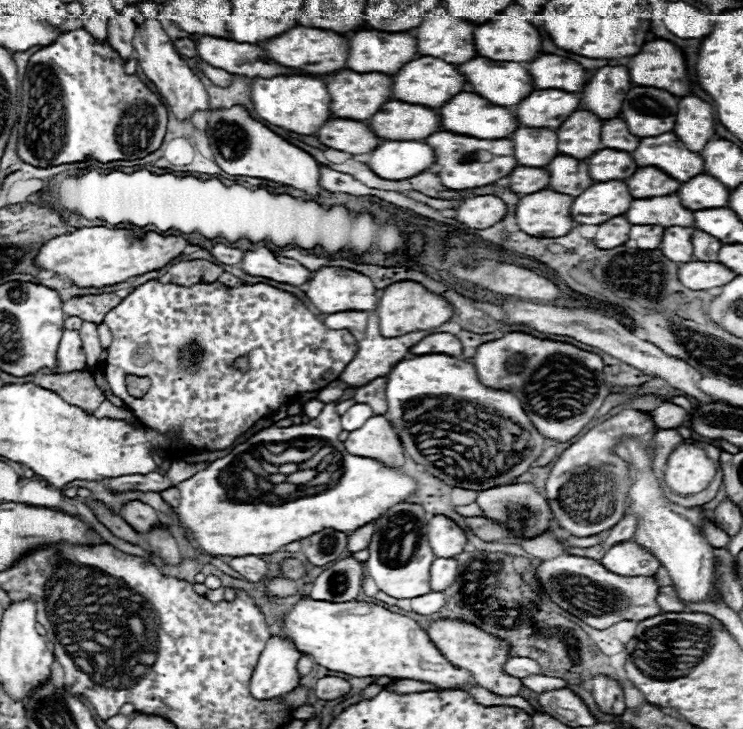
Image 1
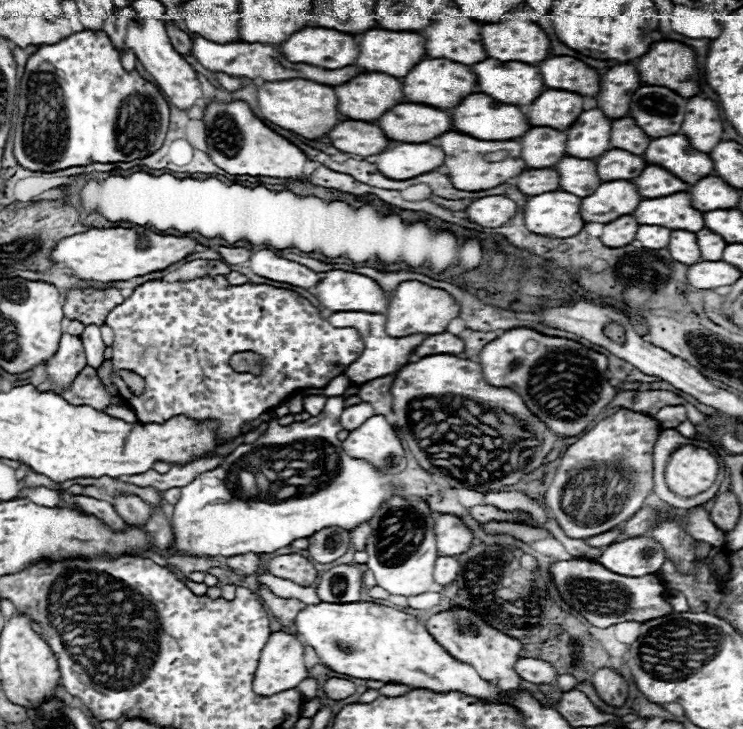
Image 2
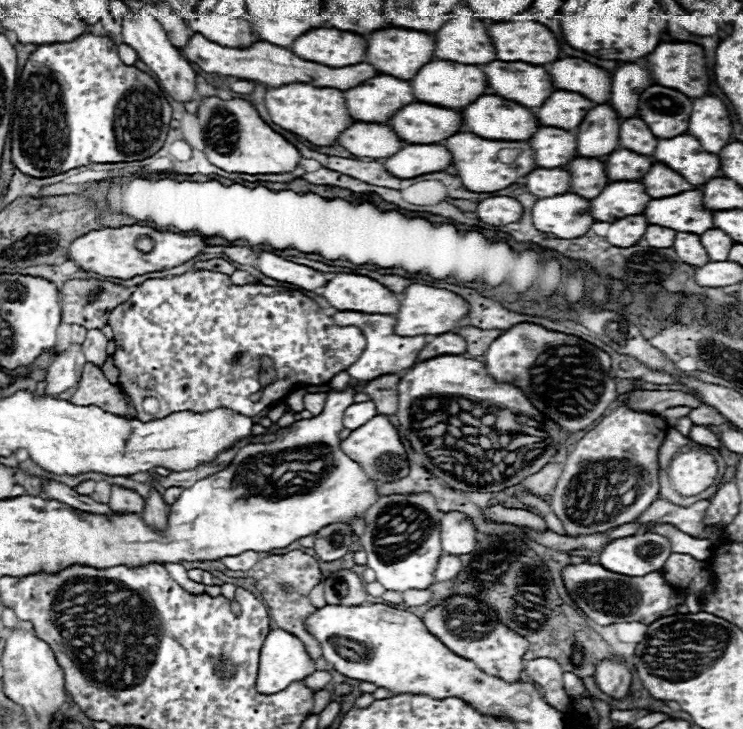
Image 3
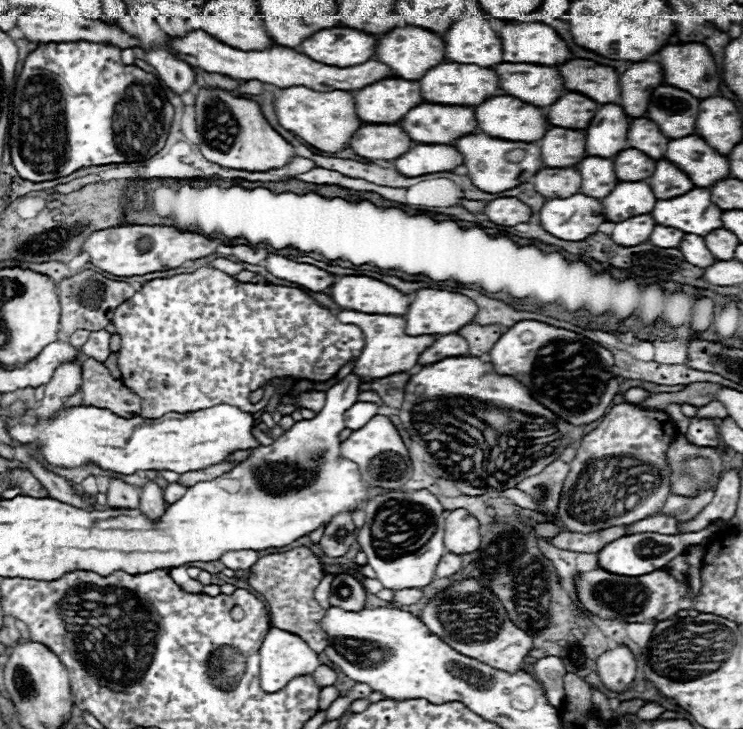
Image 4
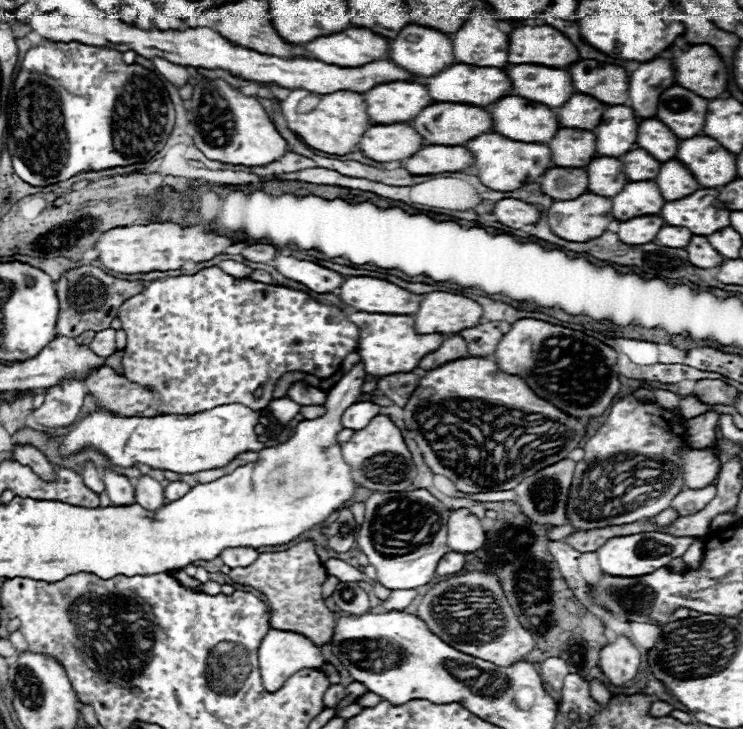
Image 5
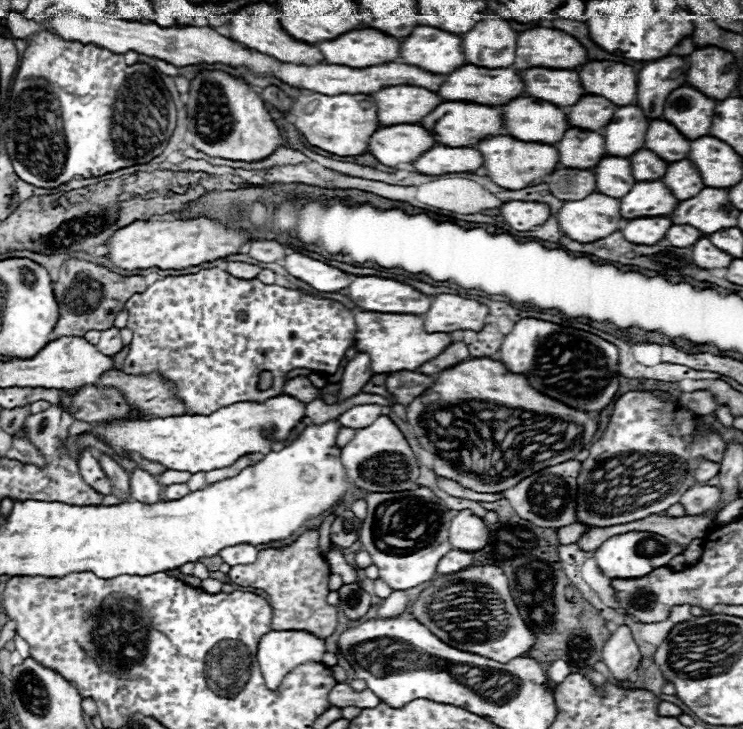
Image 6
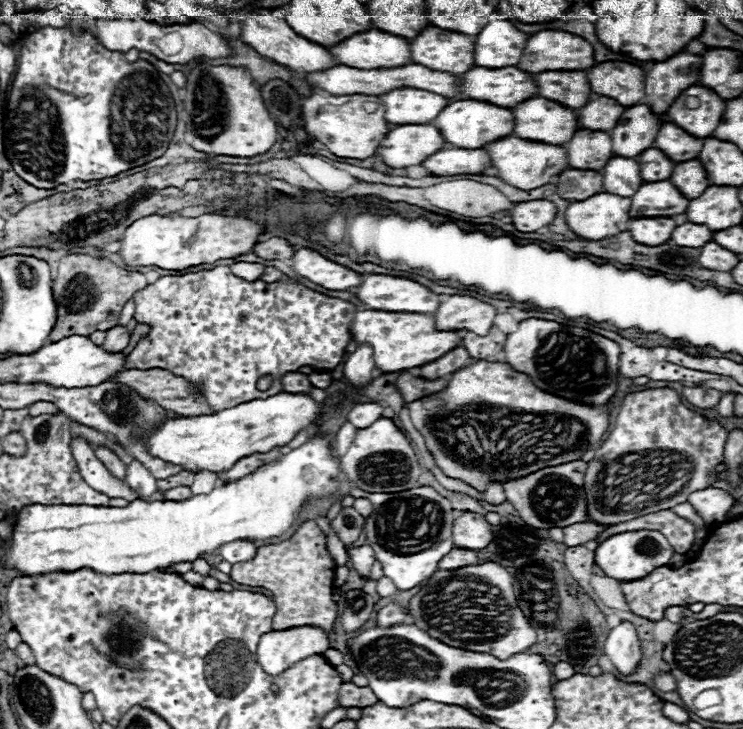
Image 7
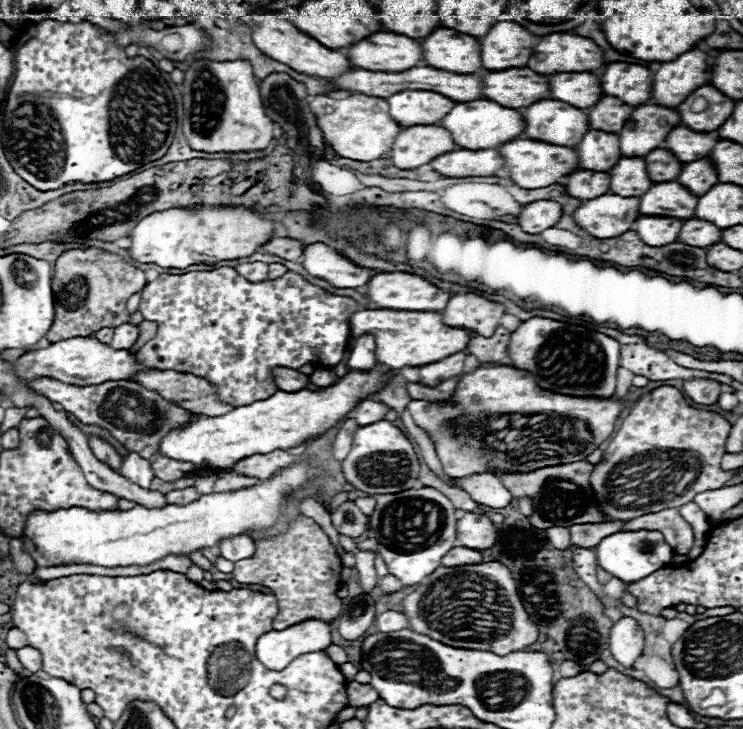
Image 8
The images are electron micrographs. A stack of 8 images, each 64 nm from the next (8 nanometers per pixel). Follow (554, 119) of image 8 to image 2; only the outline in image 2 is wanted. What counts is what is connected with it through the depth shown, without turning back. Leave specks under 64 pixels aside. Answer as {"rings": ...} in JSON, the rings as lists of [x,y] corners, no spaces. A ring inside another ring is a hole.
{"rings":[[[470,94],[468,98],[464,98],[464,102],[460,106],[456,106],[448,112],[452,114],[454,130],[458,130],[462,134],[470,134],[480,140],[514,140],[514,138],[522,138],[532,128],[532,124],[528,122],[528,118],[520,110],[520,106],[496,102],[494,98],[490,98],[486,94]]]}

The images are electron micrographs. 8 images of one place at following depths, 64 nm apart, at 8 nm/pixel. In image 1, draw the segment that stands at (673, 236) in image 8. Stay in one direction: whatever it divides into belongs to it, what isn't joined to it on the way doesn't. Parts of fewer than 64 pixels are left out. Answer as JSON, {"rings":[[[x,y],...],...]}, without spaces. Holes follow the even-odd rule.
{"rings":[[[616,216],[600,224],[594,242],[598,244],[598,248],[610,250],[622,246],[628,240],[628,234],[630,234],[630,224],[626,224],[626,216]]]}

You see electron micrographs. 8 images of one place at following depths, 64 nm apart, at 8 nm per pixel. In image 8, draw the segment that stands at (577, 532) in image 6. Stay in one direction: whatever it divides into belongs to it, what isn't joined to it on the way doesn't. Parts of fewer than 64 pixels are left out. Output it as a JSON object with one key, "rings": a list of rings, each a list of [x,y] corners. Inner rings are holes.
{"rings":[[[622,520],[604,522],[604,524],[576,524],[574,528],[570,528],[570,538],[572,538],[574,546],[594,548],[602,538],[622,530],[624,524],[626,522],[622,522]]]}

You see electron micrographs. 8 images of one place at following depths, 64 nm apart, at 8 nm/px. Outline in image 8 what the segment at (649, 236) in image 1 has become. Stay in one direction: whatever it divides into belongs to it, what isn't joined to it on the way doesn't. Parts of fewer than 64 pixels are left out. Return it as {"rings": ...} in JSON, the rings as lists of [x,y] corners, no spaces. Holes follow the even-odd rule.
{"rings":[[[686,220],[680,234],[678,242],[684,242],[688,246],[696,248],[708,248],[712,244],[722,242],[722,228],[714,228],[714,224],[706,224],[706,220]]]}

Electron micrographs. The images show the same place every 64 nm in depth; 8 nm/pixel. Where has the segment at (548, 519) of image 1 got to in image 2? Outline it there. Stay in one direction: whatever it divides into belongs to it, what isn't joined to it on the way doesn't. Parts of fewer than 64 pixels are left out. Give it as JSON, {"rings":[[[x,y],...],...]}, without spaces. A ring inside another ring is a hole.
{"rings":[[[488,492],[486,498],[484,498],[484,504],[498,506],[500,510],[524,510],[524,512],[530,512],[532,518],[534,518],[534,524],[538,528],[548,518],[544,506],[538,500],[532,500],[522,492]]]}

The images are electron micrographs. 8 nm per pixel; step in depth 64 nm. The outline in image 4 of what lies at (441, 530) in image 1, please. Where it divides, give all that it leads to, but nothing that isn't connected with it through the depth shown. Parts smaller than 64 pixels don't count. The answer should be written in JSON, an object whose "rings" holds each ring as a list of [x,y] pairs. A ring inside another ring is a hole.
{"rings":[[[458,508],[446,516],[444,526],[444,546],[452,554],[470,554],[480,548],[480,522],[468,514],[468,510]]]}

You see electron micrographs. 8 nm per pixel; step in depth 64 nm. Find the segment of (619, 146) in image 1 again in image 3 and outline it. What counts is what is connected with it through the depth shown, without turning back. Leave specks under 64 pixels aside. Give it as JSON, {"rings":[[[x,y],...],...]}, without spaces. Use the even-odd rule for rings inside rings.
{"rings":[[[630,118],[630,120],[622,122],[622,128],[620,128],[620,146],[622,148],[634,150],[644,156],[652,156],[658,146],[658,140],[660,138],[656,138],[652,134],[652,130],[648,128],[648,124],[642,118]]]}

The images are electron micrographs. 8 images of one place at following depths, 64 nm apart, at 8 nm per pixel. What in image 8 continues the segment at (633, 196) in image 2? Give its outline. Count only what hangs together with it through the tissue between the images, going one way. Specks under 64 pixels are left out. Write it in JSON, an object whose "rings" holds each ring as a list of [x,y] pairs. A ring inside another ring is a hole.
{"rings":[[[658,182],[640,200],[640,214],[672,216],[682,220],[690,220],[698,206],[698,196],[678,182]]]}

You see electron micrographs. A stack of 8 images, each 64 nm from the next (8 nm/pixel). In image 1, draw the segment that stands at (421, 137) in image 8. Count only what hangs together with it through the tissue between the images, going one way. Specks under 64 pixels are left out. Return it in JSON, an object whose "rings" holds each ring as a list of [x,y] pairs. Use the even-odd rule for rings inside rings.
{"rings":[[[346,118],[328,120],[320,128],[316,138],[328,148],[342,150],[348,154],[368,154],[382,142],[368,124]]]}

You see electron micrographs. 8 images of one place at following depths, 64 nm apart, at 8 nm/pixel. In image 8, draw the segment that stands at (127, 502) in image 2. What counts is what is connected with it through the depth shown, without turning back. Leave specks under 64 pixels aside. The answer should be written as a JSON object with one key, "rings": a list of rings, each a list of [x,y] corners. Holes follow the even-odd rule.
{"rings":[[[88,436],[88,444],[90,444],[90,450],[94,452],[94,456],[96,456],[98,460],[106,462],[106,464],[108,464],[110,468],[114,468],[114,470],[120,468],[122,456],[116,452],[116,448],[114,448],[110,442],[106,442],[106,440],[98,438],[98,436]]]}

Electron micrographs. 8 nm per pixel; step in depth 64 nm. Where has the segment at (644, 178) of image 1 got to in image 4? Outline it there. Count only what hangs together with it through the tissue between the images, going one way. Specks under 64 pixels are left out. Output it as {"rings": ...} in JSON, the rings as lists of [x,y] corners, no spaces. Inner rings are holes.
{"rings":[[[658,160],[656,172],[646,182],[652,186],[654,194],[660,200],[668,200],[670,196],[682,196],[682,192],[690,192],[690,188],[696,188],[688,174],[684,174],[668,160]]]}

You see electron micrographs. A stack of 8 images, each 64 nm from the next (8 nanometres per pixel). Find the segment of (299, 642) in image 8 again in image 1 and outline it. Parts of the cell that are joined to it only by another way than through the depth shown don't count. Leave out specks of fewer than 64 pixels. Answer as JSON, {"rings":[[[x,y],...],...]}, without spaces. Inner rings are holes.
{"rings":[[[272,636],[250,678],[252,696],[258,700],[270,700],[292,692],[300,684],[300,674],[296,670],[300,656],[302,654],[290,638]]]}

